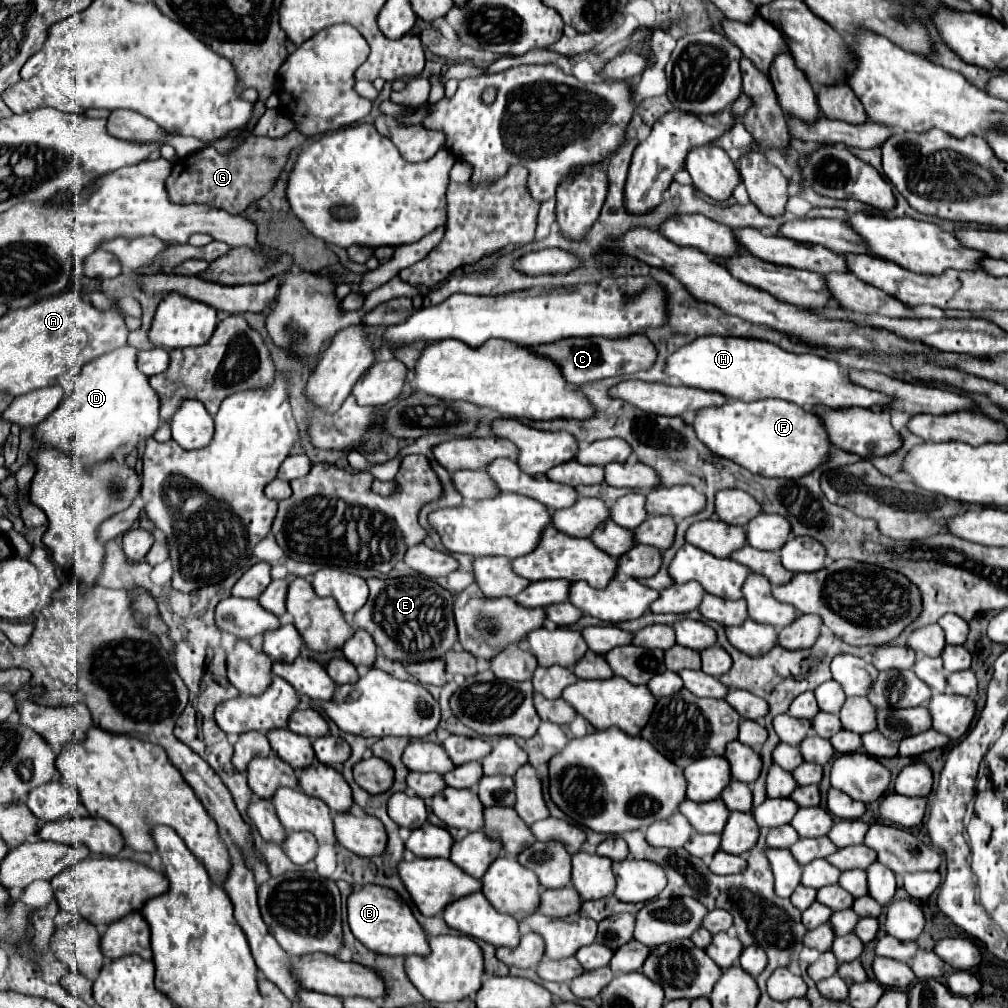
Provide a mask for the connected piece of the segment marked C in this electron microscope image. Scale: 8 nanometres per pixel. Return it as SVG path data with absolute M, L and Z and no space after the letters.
M631 335L627 339L607 339L607 337L587 337L587 339L563 339L549 345L531 347L533 353L557 361L563 377L569 385L581 387L589 381L599 381L605 377L635 375L639 371L649 371L655 365L657 349L645 335Z

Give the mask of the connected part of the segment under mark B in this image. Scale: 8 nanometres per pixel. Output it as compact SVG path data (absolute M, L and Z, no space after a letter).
M365 885L363 889L351 893L347 901L347 911L349 911L349 927L353 935L359 941L363 941L367 949L375 949L375 953L387 953L399 957L407 957L411 953L425 957L427 953L431 953L423 927L413 917L411 907L393 889L383 889L379 885Z

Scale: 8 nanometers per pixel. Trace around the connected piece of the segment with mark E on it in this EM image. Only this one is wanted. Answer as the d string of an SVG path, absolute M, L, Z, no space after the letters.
M427 577L367 579L371 595L355 613L355 627L367 629L381 653L391 661L419 663L445 657L457 643L453 595Z

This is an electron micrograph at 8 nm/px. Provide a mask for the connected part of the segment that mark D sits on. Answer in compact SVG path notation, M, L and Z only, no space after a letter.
M123 345L91 363L87 363L79 377L69 381L65 385L67 395L63 397L61 405L37 427L37 437L41 445L53 445L55 449L63 453L79 453L79 465L95 465L107 457L111 457L115 451L121 455L131 453L137 449L137 443L151 437L159 427L159 397L155 397L155 391L149 385L149 377L137 369L137 349L131 345Z

